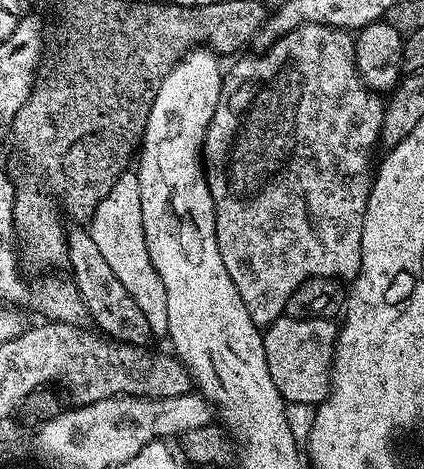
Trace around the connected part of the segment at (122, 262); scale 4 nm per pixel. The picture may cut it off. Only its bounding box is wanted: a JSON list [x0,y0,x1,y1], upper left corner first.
[89,171,169,337]

